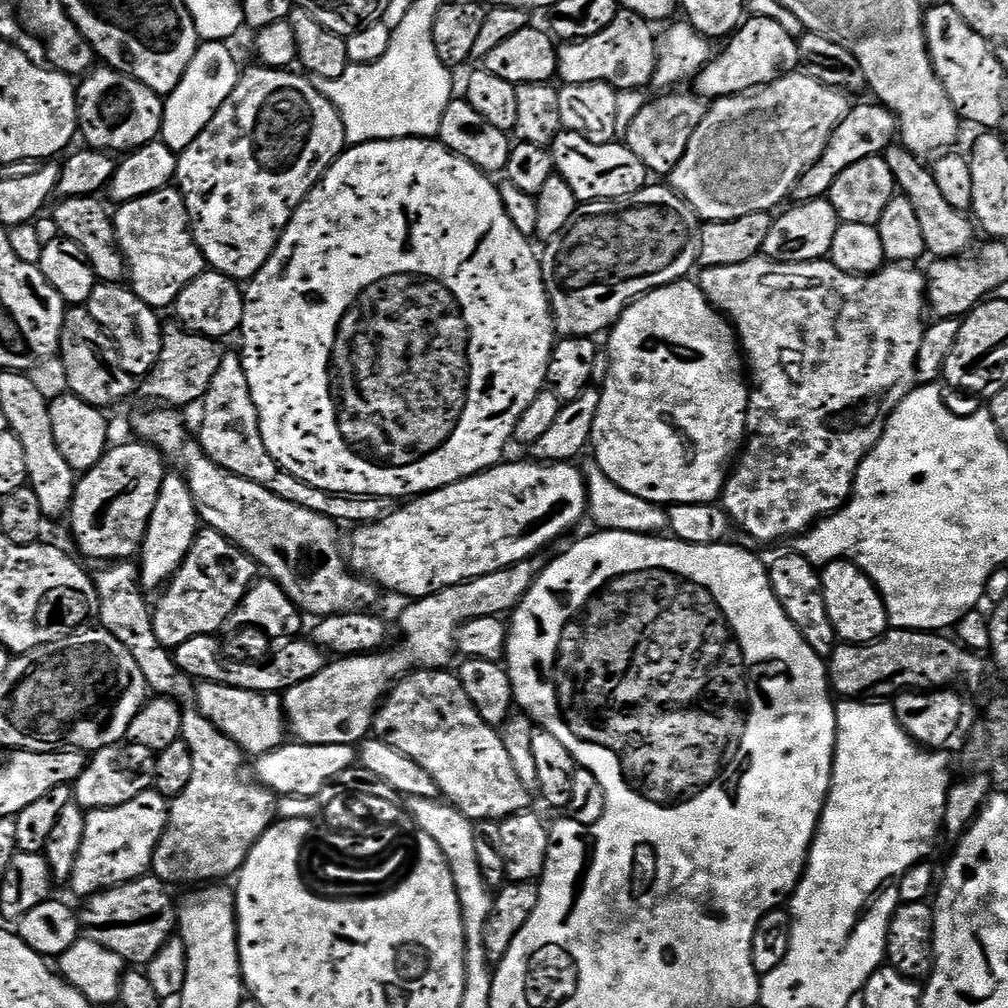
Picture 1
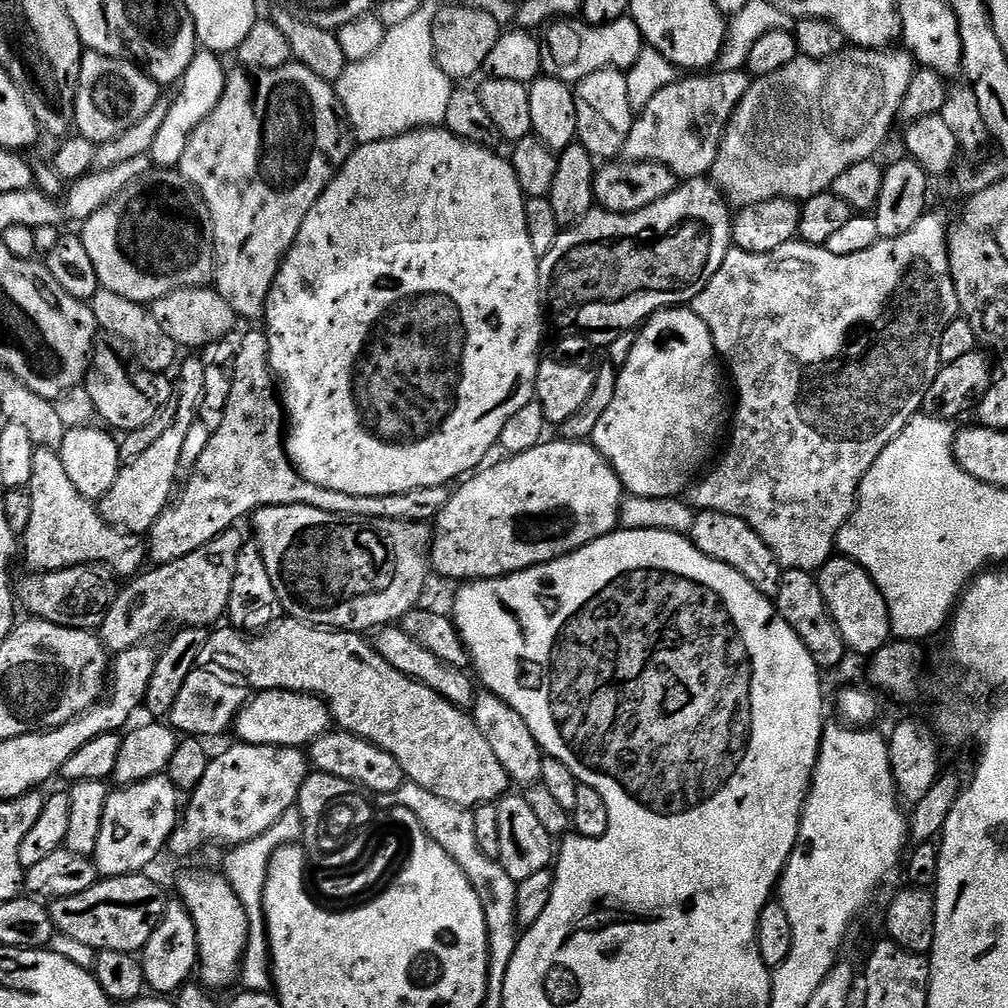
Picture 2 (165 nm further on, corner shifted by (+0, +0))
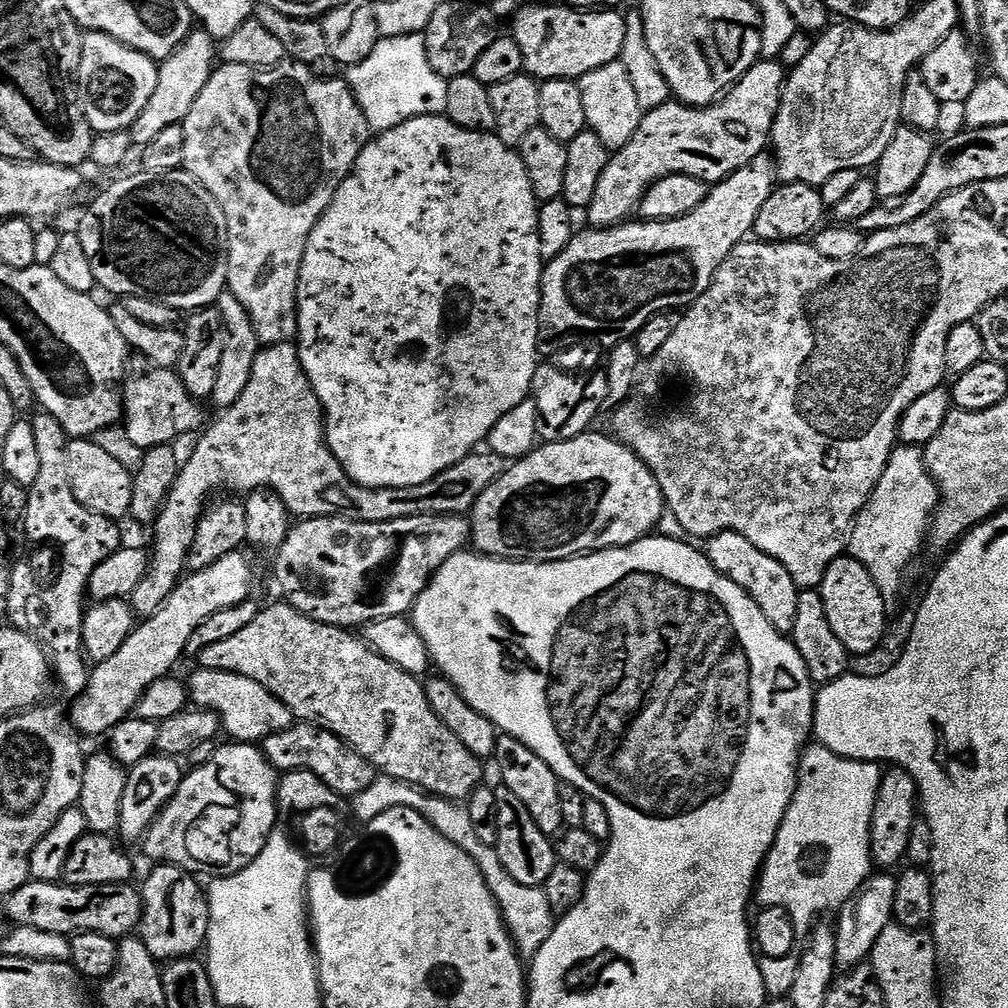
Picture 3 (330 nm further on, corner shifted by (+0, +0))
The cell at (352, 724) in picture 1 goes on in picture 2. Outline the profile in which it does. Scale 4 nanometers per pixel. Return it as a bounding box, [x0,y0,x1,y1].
[234,688,333,749]

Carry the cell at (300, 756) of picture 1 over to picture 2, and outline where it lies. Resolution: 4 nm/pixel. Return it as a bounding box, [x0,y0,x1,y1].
[167,743,310,856]

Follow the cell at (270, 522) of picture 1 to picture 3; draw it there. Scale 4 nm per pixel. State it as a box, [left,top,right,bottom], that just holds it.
[275,515,472,630]

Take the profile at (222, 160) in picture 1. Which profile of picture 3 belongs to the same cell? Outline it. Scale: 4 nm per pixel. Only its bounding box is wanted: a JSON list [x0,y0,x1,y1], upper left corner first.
[183,62,370,345]

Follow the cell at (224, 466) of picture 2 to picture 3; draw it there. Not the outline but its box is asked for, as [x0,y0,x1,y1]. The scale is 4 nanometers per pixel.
[130,343,474,618]

